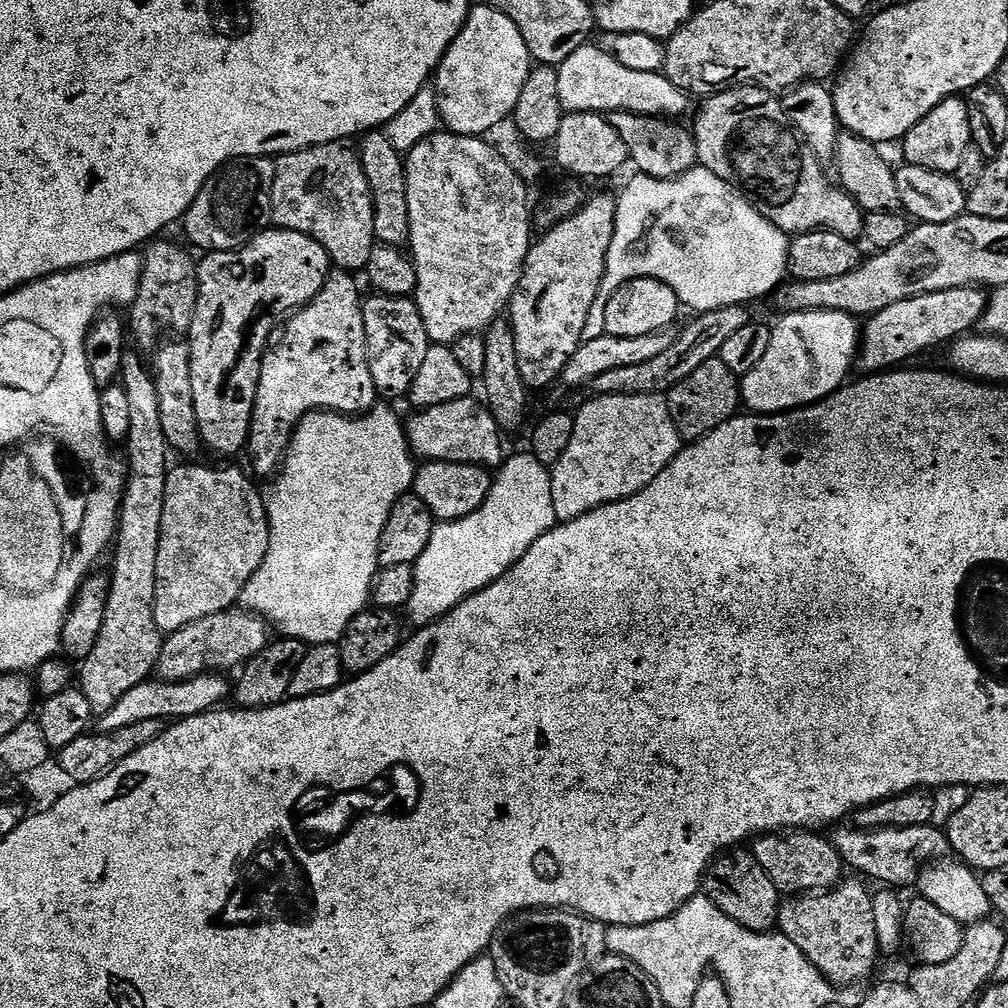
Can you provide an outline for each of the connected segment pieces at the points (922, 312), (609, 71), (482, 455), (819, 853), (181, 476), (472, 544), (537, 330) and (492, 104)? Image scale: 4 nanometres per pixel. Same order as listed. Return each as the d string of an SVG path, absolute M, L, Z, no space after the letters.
M973 286L938 290L894 302L894 306L886 306L886 310L867 317L863 325L858 349L858 368L864 374L887 372L897 366L907 365L911 356L920 356L927 348L936 348L944 343L947 345L969 335L984 316L988 298L989 293L985 289Z
M585 46L574 50L566 62L558 66L558 98L565 113L633 112L639 116L659 116L668 114L672 108L672 83L660 72L643 73L642 70L630 70L622 66L611 51Z
M465 398L417 411L416 417L406 424L413 457L424 462L479 464L482 468L496 470L504 460L504 444L500 441L502 430L496 425L487 403L477 400Z
M788 830L783 834L765 834L751 841L750 851L758 858L758 866L770 874L770 882L781 894L812 894L817 890L835 888L846 876L844 859L831 839L812 830Z
M184 462L169 471L166 478L166 502L162 502L162 526L158 538L158 578L156 579L156 601L154 602L154 618L158 622L161 633L171 634L198 622L202 618L210 618L219 612L229 611L239 601L242 590L250 578L262 566L266 558L266 550L270 550L270 526L268 525L268 505L265 497L248 481L247 471L239 472L236 468L207 468L204 464L192 464L196 462Z
M525 455L524 480L508 480L504 488L493 487L492 495L474 514L466 518L441 521L433 529L426 550L413 565L415 585L406 613L415 627L440 620L468 596L497 580L510 570L558 521L554 510L554 490L549 465Z
M596 196L570 219L547 229L541 235L544 237L541 240L539 237L528 251L524 273L512 296L510 323L518 346L518 370L522 370L522 378L529 389L546 388L554 380L559 381L564 367L584 340L586 314L590 314L590 306L594 306L594 298L604 277L608 247L614 238L615 225L616 196Z
M486 2L469 8L468 17L434 73L436 101L443 127L460 136L484 137L490 126L511 117L526 78L534 67L518 26Z

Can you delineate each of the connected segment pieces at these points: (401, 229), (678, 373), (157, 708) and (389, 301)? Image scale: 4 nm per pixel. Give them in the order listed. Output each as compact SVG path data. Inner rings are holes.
M373 130L359 141L358 151L366 182L370 182L374 202L374 230L377 241L391 248L403 249L410 238L410 202L406 202L405 157L390 146L383 131ZM364 140L364 141L363 141Z
M743 304L726 306L713 312L699 313L684 329L679 329L676 341L670 346L670 350L665 350L661 355L639 363L638 366L619 367L616 370L609 370L600 374L590 383L593 397L606 395L656 395L666 394L682 378L690 378L698 366L707 360L715 360L719 357L722 346L737 330L742 330L742 326L750 323L748 316L749 309Z
M204 672L189 680L165 682L159 678L149 678L144 683L134 686L134 690L124 694L98 720L99 731L113 732L126 726L134 726L137 722L147 720L162 720L175 722L191 716L203 716L205 712L219 709L224 699L230 696L230 680L227 675L218 672Z
M372 294L364 300L364 325L370 378L374 378L376 395L381 401L403 401L418 375L430 343L422 314L415 299L406 296Z

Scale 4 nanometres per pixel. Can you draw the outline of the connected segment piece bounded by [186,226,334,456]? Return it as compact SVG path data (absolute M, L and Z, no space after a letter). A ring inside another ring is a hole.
M275 226L258 233L249 244L243 244L233 252L210 252L203 258L205 260L199 261L196 273L200 289L194 322L186 333L190 350L190 382L194 385L194 414L203 447L220 456L236 456L245 451L248 442L260 367L278 325L317 296L334 265L326 250L318 246L314 238Z

